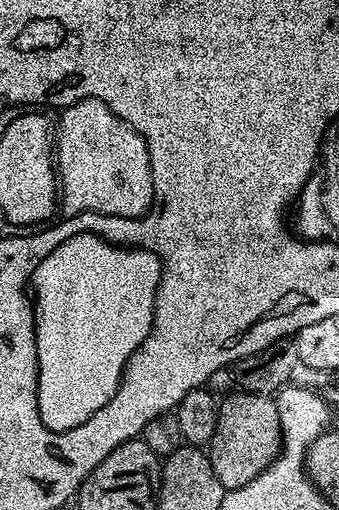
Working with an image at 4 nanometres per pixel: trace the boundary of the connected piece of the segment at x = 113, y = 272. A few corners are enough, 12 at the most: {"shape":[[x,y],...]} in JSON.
{"shape":[[91,233],[43,259],[40,411],[96,419],[148,335],[148,254]]}

